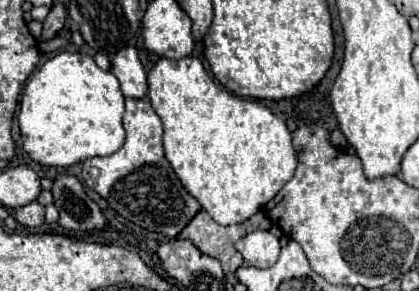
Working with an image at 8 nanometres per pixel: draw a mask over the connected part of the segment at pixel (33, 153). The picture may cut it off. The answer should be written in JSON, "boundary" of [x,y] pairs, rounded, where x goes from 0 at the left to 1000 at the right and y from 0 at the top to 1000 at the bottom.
{"boundary":[[[138,182],[62,285],[48,340],[48,450],[57,519],[91,560],[162,574],[234,533],[267,533],[296,491],[296,326],[267,244],[248,244],[215,189]]]}

